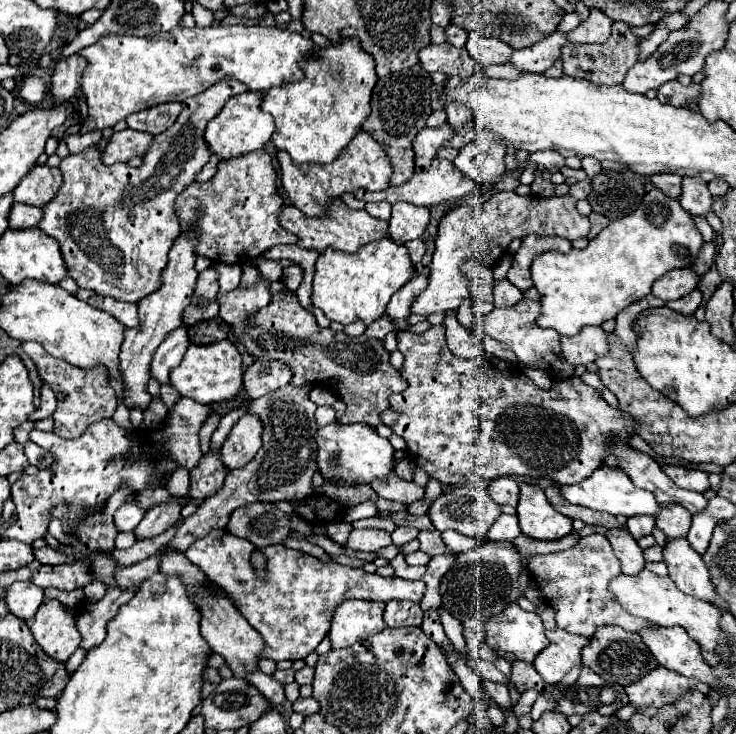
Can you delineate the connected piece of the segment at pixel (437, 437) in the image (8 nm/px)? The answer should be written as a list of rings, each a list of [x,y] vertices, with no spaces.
[[[431,326],[427,332],[423,334],[413,334],[413,332],[399,332],[397,334],[397,340],[399,340],[399,352],[405,356],[405,364],[403,364],[403,370],[401,370],[401,376],[407,380],[409,388],[399,392],[399,394],[393,394],[389,398],[389,404],[391,408],[385,410],[381,414],[381,422],[385,426],[389,426],[397,436],[401,436],[405,442],[407,442],[407,450],[409,450],[409,456],[411,460],[421,466],[431,478],[437,478],[441,484],[451,484],[451,486],[459,486],[459,484],[465,484],[465,482],[475,482],[475,480],[495,480],[497,476],[513,476],[513,474],[519,474],[519,476],[531,476],[531,478],[551,478],[555,484],[577,484],[581,482],[583,478],[591,476],[593,470],[597,470],[605,456],[609,456],[609,450],[605,448],[605,442],[607,442],[607,436],[611,434],[617,434],[621,442],[629,442],[629,432],[635,432],[635,422],[633,418],[627,414],[623,416],[621,410],[617,408],[611,408],[601,396],[595,394],[595,388],[587,386],[581,382],[581,378],[567,378],[567,380],[559,380],[559,382],[553,382],[553,386],[549,390],[543,390],[539,386],[535,386],[527,376],[525,372],[521,370],[515,370],[513,364],[505,362],[505,360],[499,360],[491,354],[481,354],[479,358],[471,358],[471,360],[465,360],[465,358],[455,358],[455,354],[451,354],[451,350],[447,348],[447,342],[445,342],[445,328],[443,326]]]

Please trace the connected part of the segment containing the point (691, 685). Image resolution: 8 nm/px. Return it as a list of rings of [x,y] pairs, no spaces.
[[[657,666],[655,670],[651,670],[651,674],[625,688],[629,704],[637,708],[635,712],[641,712],[645,716],[655,716],[661,706],[679,700],[687,690],[709,694],[709,686],[705,682],[697,678],[685,678],[677,672],[667,670],[665,666]]]

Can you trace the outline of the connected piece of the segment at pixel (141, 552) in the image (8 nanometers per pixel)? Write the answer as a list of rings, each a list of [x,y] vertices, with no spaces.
[[[181,517],[175,525],[153,539],[136,541],[133,546],[125,550],[115,548],[113,552],[109,553],[109,558],[119,566],[129,566],[155,554],[162,546],[168,544],[173,539],[182,519],[184,518]]]

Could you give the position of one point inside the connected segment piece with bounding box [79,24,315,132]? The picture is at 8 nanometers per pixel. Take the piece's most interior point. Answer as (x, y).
(124, 74)

